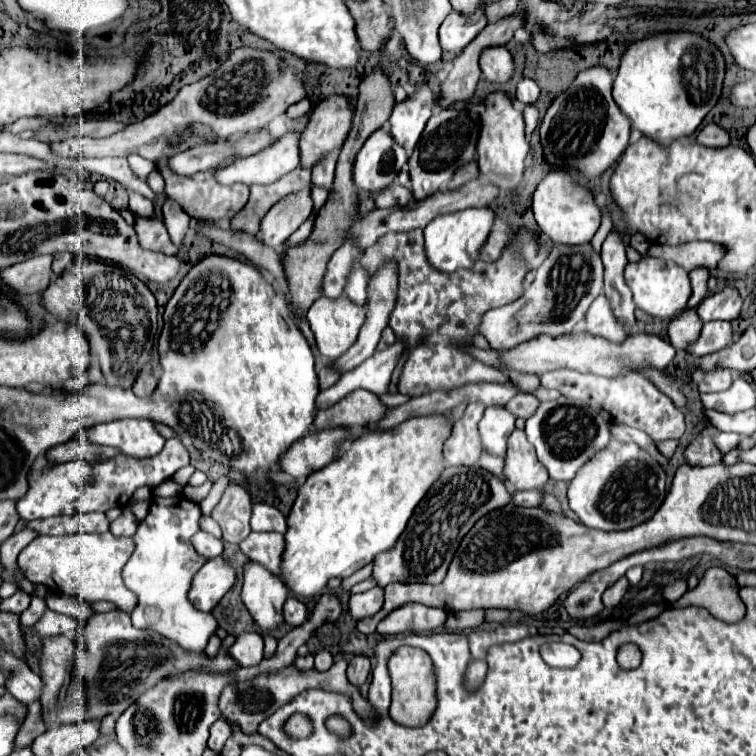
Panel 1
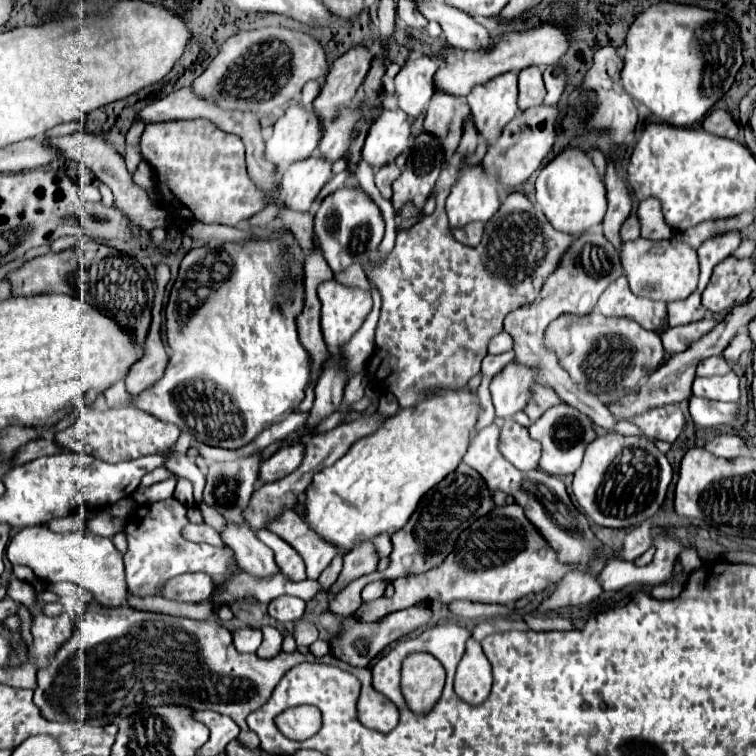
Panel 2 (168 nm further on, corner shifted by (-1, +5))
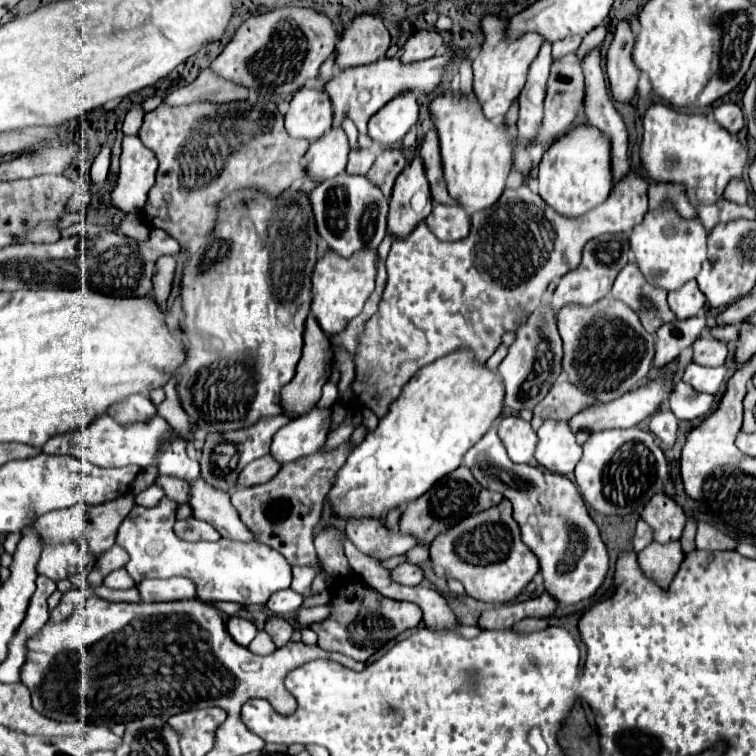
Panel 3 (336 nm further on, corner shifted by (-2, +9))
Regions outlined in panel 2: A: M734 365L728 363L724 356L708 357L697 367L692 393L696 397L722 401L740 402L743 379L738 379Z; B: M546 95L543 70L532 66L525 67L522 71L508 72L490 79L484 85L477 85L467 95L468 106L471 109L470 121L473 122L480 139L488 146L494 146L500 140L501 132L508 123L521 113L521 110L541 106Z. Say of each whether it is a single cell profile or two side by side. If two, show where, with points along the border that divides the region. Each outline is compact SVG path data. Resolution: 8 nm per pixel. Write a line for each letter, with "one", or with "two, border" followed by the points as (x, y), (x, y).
A: two, border (734, 369), (729, 370), (725, 374), (697, 377)
B: two, border (518, 73), (516, 102), (521, 109)

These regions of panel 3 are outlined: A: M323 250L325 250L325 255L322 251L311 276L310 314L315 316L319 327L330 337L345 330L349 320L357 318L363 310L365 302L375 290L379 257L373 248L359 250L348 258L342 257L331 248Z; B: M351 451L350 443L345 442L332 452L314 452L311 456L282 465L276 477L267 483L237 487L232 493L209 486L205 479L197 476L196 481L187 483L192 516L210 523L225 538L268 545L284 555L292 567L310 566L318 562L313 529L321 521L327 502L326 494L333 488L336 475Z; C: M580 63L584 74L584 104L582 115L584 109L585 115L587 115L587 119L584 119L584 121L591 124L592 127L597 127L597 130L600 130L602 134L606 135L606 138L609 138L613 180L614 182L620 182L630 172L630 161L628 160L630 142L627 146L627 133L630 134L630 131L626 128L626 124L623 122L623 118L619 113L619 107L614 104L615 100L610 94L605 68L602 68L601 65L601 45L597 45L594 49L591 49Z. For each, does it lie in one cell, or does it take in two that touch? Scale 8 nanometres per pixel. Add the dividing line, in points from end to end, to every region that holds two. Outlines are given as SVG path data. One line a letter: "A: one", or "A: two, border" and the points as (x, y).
A: one
B: two, border (231, 493), (229, 496), (230, 503), (236, 510), (239, 519), (252, 532), (255, 540)
C: one

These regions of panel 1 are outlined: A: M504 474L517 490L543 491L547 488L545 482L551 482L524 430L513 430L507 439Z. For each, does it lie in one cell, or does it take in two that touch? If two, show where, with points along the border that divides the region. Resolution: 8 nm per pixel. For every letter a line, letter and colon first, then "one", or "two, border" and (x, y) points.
A: one

